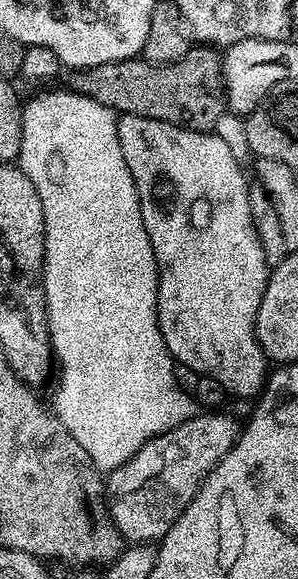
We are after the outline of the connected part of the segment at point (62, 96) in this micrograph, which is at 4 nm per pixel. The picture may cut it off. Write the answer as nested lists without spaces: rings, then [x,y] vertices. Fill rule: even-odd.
[[[64,87],[58,88],[58,93],[45,93],[42,97],[37,97],[34,101],[26,100],[21,110],[23,119],[23,143],[21,144],[21,155],[19,158],[19,168],[35,183],[35,191],[39,195],[39,203],[43,207],[43,219],[45,220],[45,262],[41,268],[41,287],[45,293],[45,318],[49,324],[49,341],[53,345],[53,355],[56,364],[61,365],[61,378],[57,381],[57,390],[53,393],[52,412],[71,431],[71,435],[78,441],[79,447],[87,451],[91,463],[96,469],[100,469],[102,474],[108,475],[117,469],[143,443],[150,441],[155,435],[171,431],[179,427],[187,419],[196,417],[199,406],[194,394],[189,393],[177,382],[178,370],[175,368],[173,356],[167,351],[167,343],[163,343],[163,335],[159,331],[157,322],[157,278],[159,276],[159,266],[151,239],[143,227],[143,215],[141,214],[141,204],[136,189],[126,187],[120,189],[117,186],[117,165],[119,169],[119,146],[117,143],[117,117],[113,110],[103,107],[103,103],[95,103],[82,93],[74,93]]]

